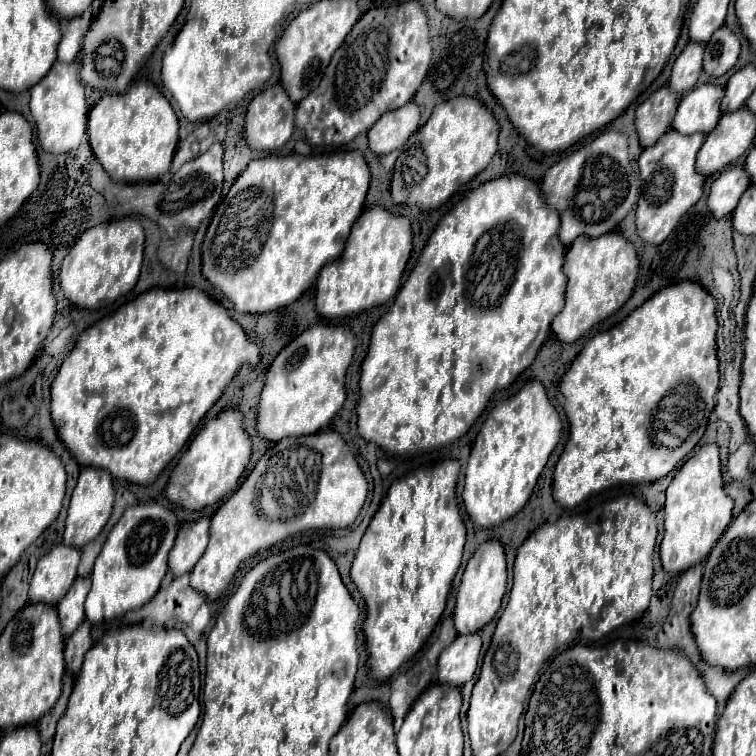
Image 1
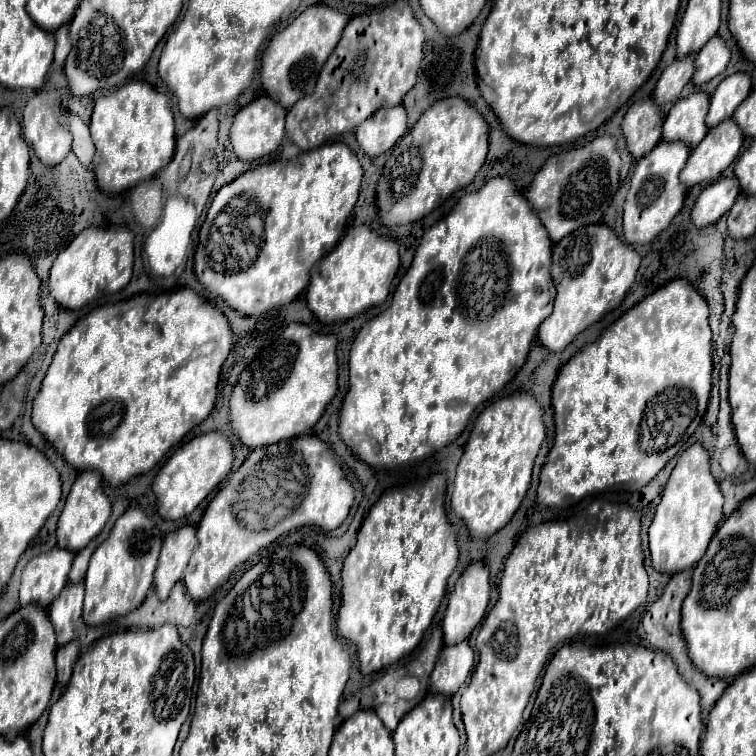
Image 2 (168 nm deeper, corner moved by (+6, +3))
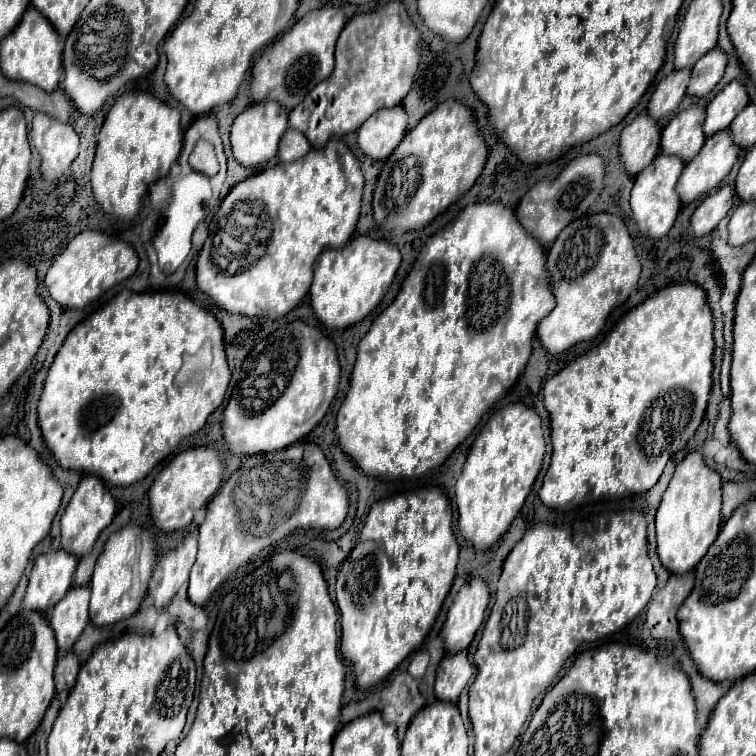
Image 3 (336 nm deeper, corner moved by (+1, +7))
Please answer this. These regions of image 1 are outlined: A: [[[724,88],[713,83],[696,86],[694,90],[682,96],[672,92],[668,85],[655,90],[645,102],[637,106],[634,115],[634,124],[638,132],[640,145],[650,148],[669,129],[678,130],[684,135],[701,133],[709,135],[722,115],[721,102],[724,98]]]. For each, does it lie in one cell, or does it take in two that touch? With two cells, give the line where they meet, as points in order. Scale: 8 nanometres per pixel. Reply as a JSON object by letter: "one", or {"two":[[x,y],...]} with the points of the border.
{"A":{"two":[[679,96],[679,101],[671,120],[672,128]]}}

